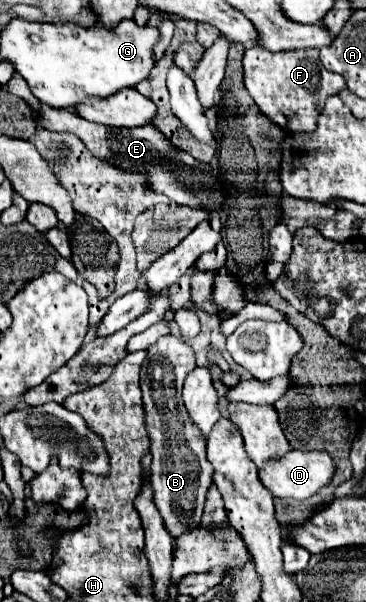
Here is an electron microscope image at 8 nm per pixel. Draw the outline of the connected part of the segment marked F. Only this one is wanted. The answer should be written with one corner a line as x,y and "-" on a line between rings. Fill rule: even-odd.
260,46
246,48
244,58
244,84
254,98
260,112
278,124
286,132
314,132
316,120
324,108
328,96
340,94
346,88
346,80
340,74
322,68
318,50
288,50
288,52
266,52

